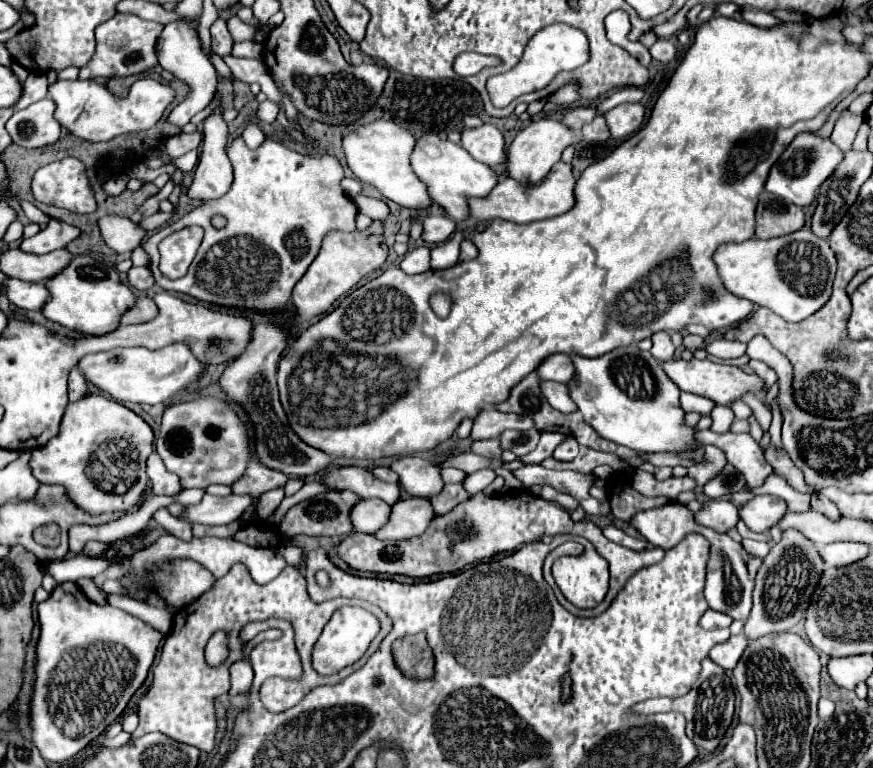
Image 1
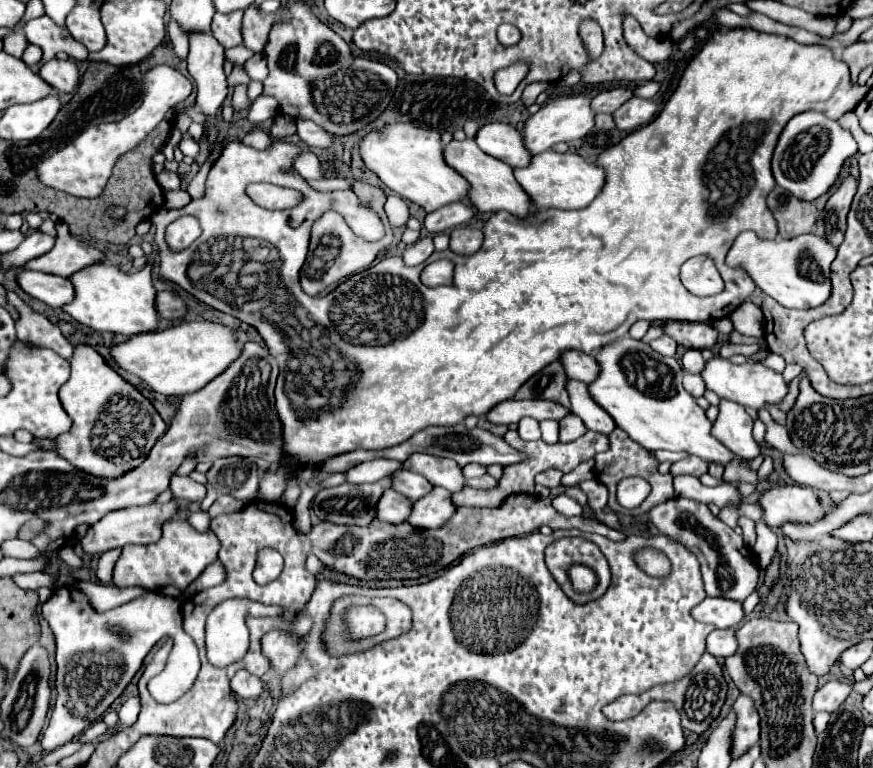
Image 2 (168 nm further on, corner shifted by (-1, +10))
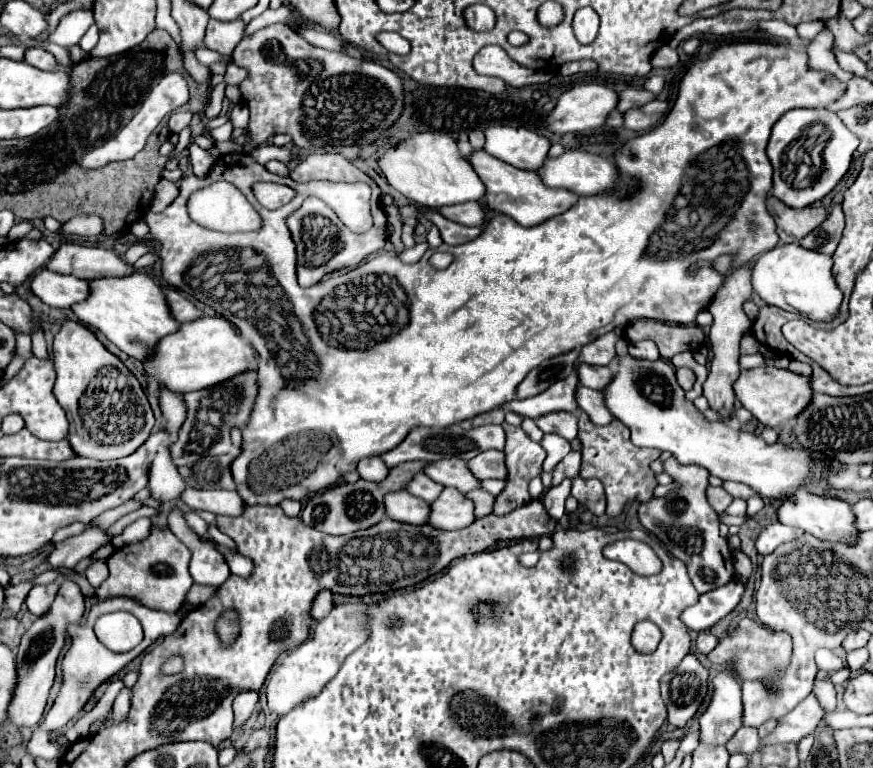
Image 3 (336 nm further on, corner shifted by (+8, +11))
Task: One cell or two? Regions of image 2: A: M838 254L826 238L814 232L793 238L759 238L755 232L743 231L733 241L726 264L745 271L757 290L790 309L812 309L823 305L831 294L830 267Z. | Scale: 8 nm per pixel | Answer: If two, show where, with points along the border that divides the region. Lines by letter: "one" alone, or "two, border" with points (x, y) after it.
A: one

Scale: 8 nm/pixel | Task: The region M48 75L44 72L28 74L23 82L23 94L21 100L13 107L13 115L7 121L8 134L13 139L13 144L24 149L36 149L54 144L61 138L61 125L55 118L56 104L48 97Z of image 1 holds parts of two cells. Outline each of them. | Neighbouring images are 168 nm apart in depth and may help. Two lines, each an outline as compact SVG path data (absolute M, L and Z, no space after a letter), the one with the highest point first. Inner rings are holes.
M33 72L28 74L23 82L23 94L21 100L15 104L13 109L24 109L31 106L32 102L42 100L48 97L48 75L44 72Z
M49 97L32 102L24 109L15 109L6 125L13 144L24 149L54 144L61 138L62 128L55 118L55 109L56 104Z

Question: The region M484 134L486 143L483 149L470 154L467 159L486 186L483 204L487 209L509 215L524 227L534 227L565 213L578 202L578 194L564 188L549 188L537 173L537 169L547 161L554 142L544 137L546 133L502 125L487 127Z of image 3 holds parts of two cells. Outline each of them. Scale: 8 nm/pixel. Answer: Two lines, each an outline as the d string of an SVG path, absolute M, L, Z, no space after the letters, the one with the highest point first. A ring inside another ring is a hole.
M491 126L484 130L484 134L486 143L483 151L518 169L531 171L537 171L544 165L544 161L547 161L548 158L548 151L554 142L553 139L544 137L546 133L537 133L525 127Z
M482 149L470 154L467 159L486 186L483 204L487 209L509 215L524 227L540 225L556 215L565 213L578 202L578 194L564 188L549 188L548 185L543 184L537 171L518 169L501 159L492 157Z

